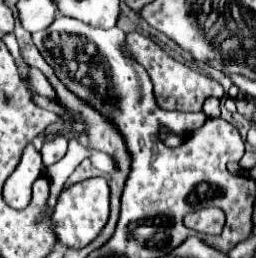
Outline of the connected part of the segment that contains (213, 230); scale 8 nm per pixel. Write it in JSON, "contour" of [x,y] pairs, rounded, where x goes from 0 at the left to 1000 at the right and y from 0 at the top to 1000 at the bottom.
{"contour":[[[785,806],[762,822],[738,822],[715,845],[715,868],[777,907],[863,907],[863,884],[879,868],[879,829],[855,806]]]}

